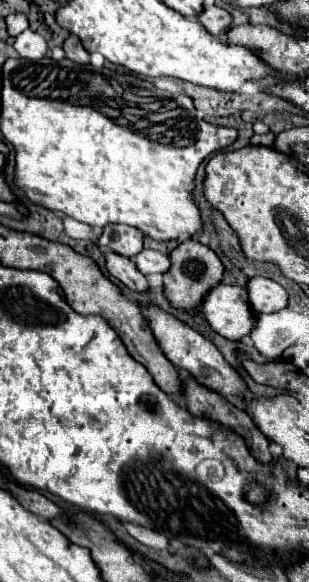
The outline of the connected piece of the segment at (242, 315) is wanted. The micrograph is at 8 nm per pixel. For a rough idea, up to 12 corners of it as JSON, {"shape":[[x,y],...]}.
{"shape":[[220,283],[200,309],[210,327],[240,341],[254,327],[244,287]]}

